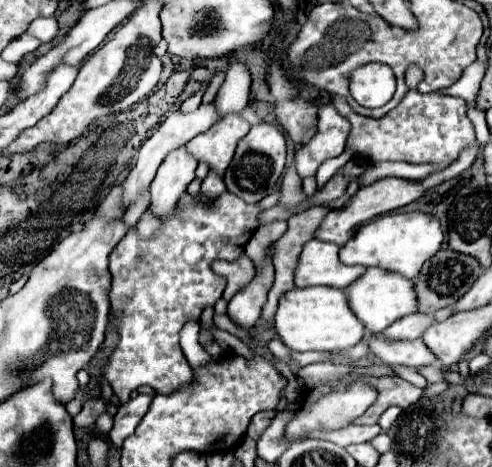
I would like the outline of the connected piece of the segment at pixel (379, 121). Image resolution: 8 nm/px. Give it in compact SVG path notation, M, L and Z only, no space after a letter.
M410 90L404 100L382 118L368 118L352 112L350 104L342 96L334 96L332 106L352 124L352 132L348 134L346 144L350 144L356 158L368 162L400 160L410 164L432 164L434 172L442 172L458 160L464 148L476 144L474 126L466 116L466 102L456 96L438 92L420 94L418 90Z

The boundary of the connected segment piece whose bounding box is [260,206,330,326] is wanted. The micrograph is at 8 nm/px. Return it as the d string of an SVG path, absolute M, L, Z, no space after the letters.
M314 206L302 214L294 214L288 218L288 230L284 236L274 244L274 268L276 268L276 280L272 290L268 292L268 300L264 304L260 324L268 326L274 320L278 300L284 292L294 288L294 270L296 270L296 260L300 258L300 248L314 238L316 228L320 226L320 220L328 214L330 208L324 206Z

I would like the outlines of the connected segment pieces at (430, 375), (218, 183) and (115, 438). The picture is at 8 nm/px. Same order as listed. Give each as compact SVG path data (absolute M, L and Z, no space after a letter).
M424 366L424 368L418 368L420 374L426 376L426 380L432 384L432 382L448 382L446 380L446 370L444 368L436 368L436 366Z
M208 172L206 180L202 182L202 188L200 188L202 198L206 198L206 200L216 200L222 192L226 192L226 184L224 184L224 180L218 178L216 172L214 172L214 174Z
M138 394L136 398L132 398L128 404L122 404L114 416L114 428L108 434L108 440L114 446L122 446L122 442L126 440L126 436L130 436L136 430L136 424L140 424L140 420L144 418L144 414L150 408L154 394Z

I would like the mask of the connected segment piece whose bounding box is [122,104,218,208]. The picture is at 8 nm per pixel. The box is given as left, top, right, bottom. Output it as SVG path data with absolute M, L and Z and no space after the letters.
M212 104L200 106L196 112L190 112L190 114L182 114L180 110L172 112L172 114L158 126L158 130L142 144L142 148L138 150L138 154L136 154L136 164L134 164L134 168L130 170L130 174L126 176L126 180L122 182L122 188L124 188L124 198L122 198L122 202L124 202L124 206L128 208L132 202L136 202L136 200L140 198L140 194L142 194L144 190L148 190L150 182L152 182L154 176L156 176L158 166L166 160L168 152L174 152L176 148L188 144L194 136L206 132L212 124L216 124L216 120L218 120L218 112L216 112L216 108L214 108Z

